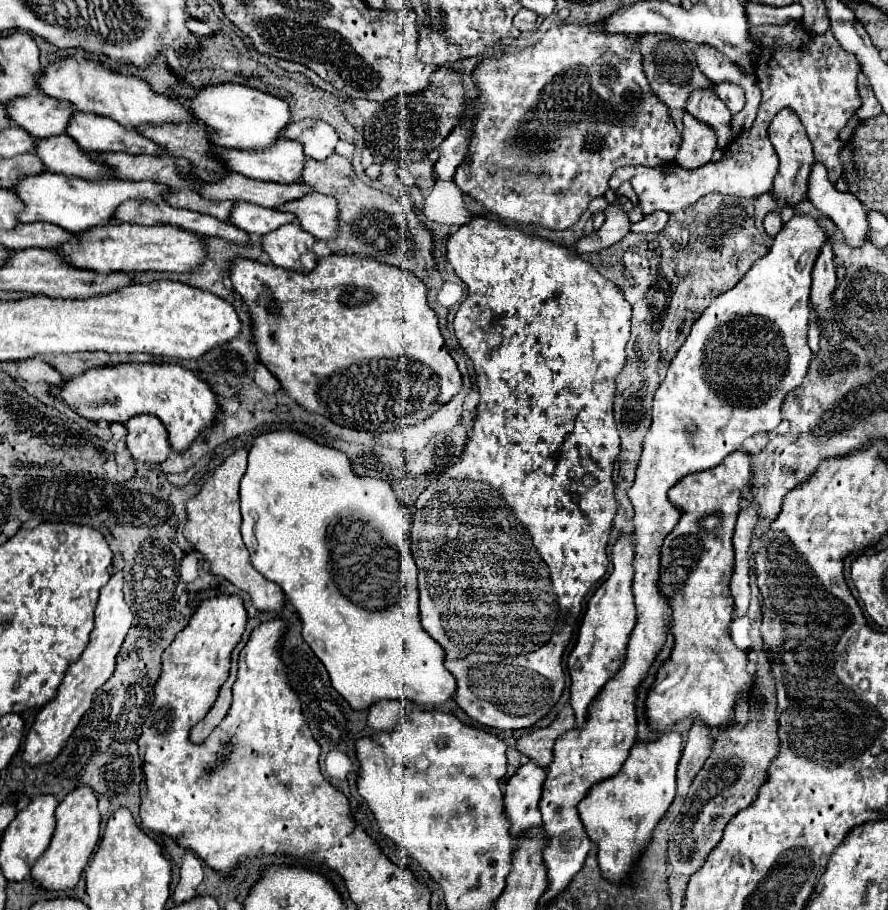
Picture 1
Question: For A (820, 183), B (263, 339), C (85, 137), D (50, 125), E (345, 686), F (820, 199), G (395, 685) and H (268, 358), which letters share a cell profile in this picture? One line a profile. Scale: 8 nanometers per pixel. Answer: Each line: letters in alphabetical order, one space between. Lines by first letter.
A F
B H
C
D
E G

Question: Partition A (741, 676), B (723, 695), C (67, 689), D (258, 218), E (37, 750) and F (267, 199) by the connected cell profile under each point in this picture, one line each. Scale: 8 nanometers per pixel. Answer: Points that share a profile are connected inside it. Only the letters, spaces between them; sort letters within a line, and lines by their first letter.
A B
C E
D
F

